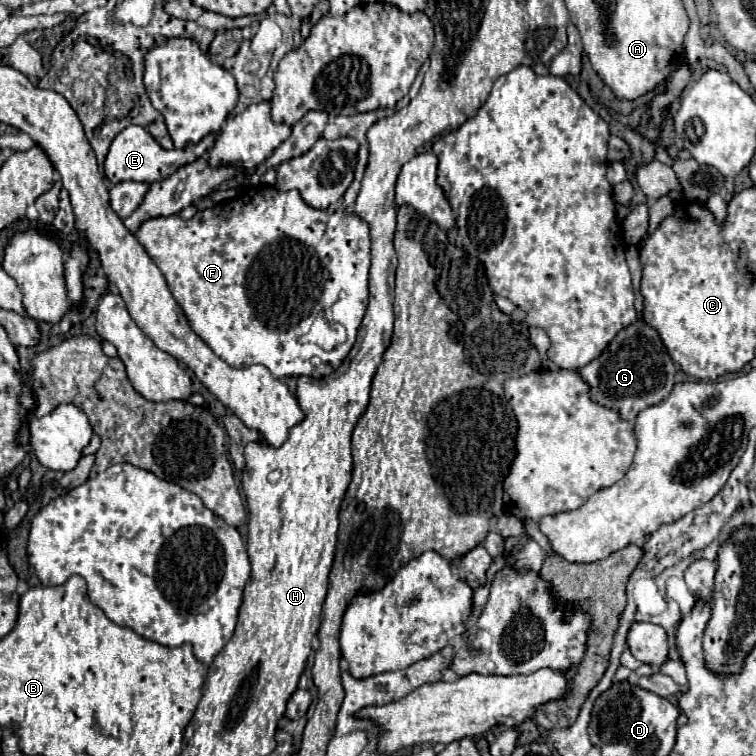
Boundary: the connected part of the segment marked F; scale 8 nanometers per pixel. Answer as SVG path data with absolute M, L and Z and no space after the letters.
M259 185L241 189L235 199L197 211L197 215L187 221L179 215L145 221L135 237L161 269L191 329L231 367L243 369L263 365L275 379L297 379L303 375L321 379L337 371L351 351L347 341L331 351L323 351L319 347L301 345L299 337L309 331L311 323L323 309L335 309L335 305L349 309L353 303L365 303L367 309L370 230L355 211L345 207L337 207L331 213L327 209L313 209L303 201L299 191L285 193L271 185Z

